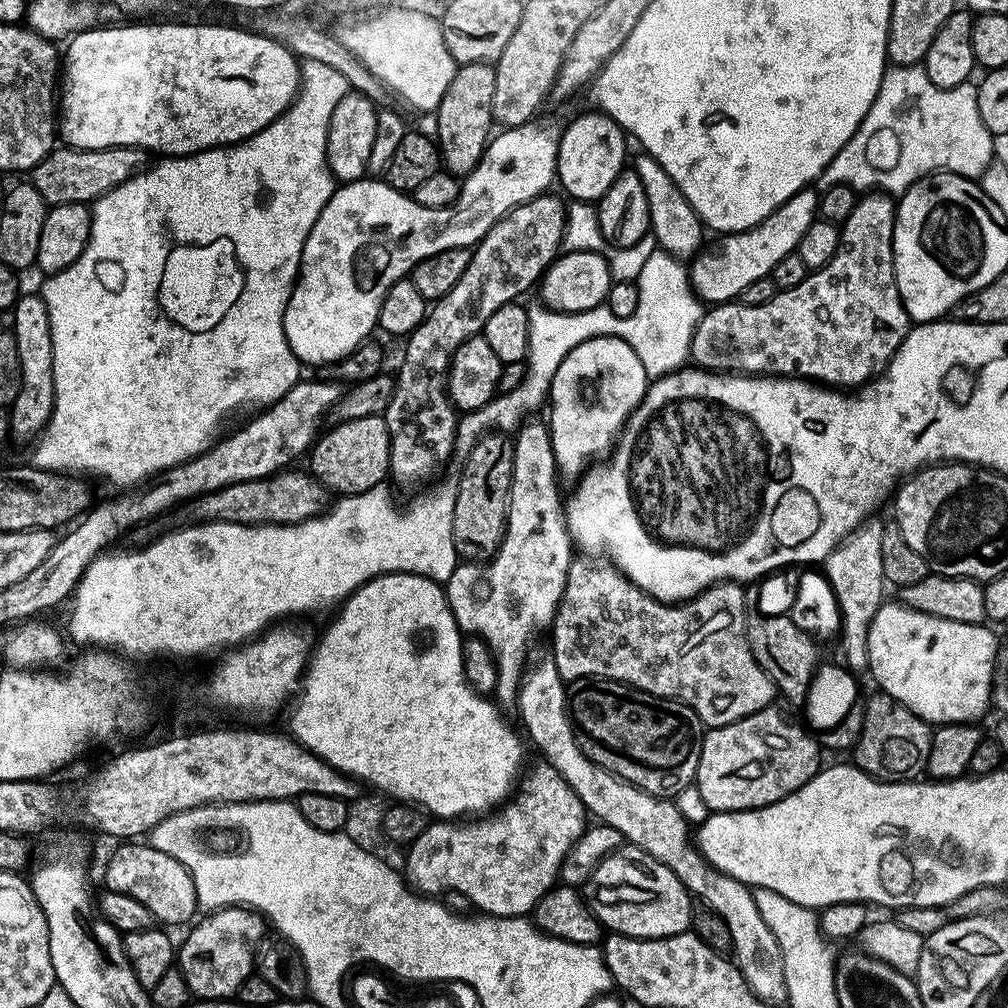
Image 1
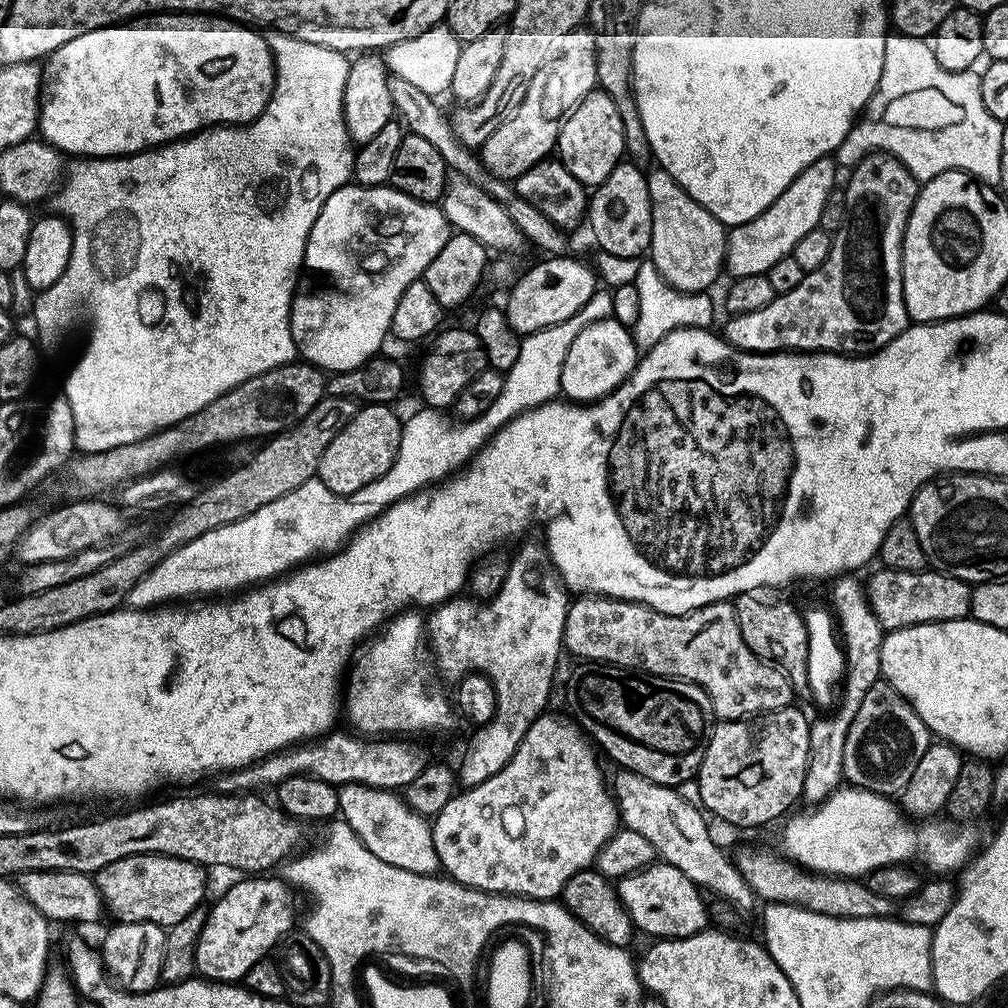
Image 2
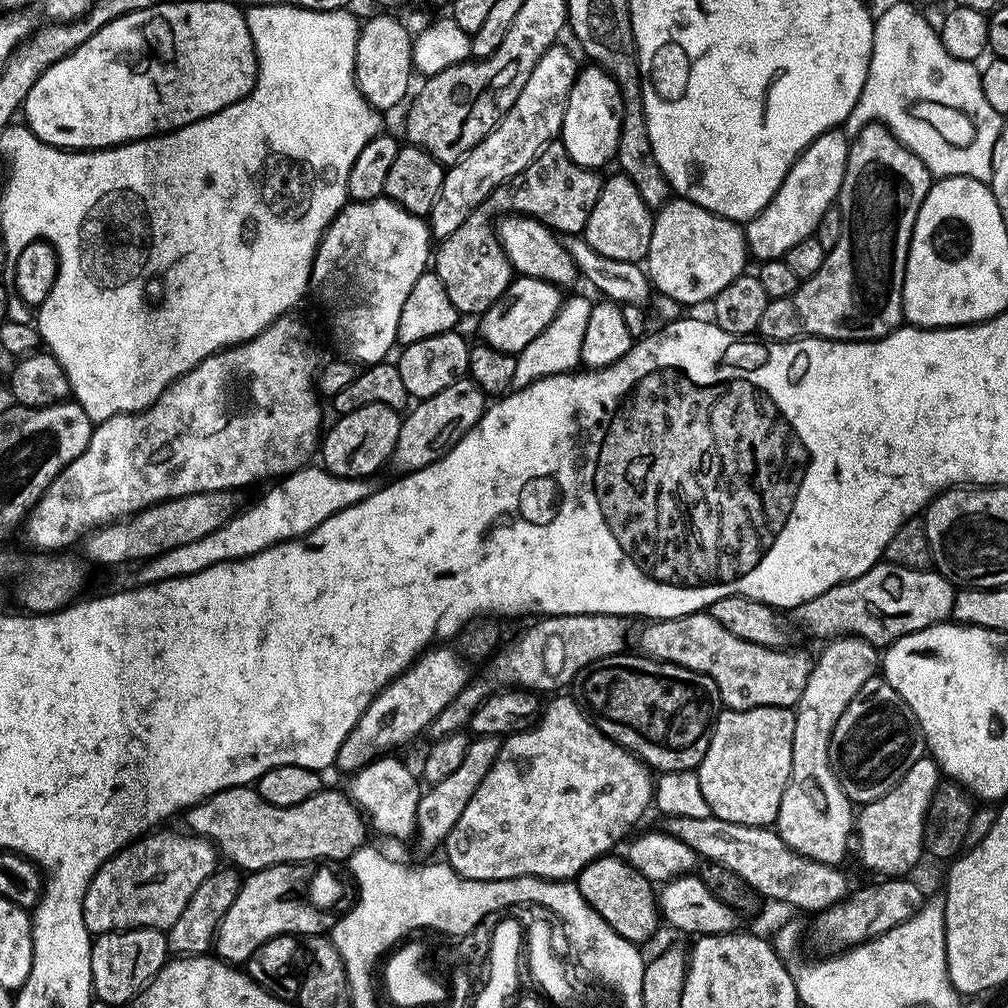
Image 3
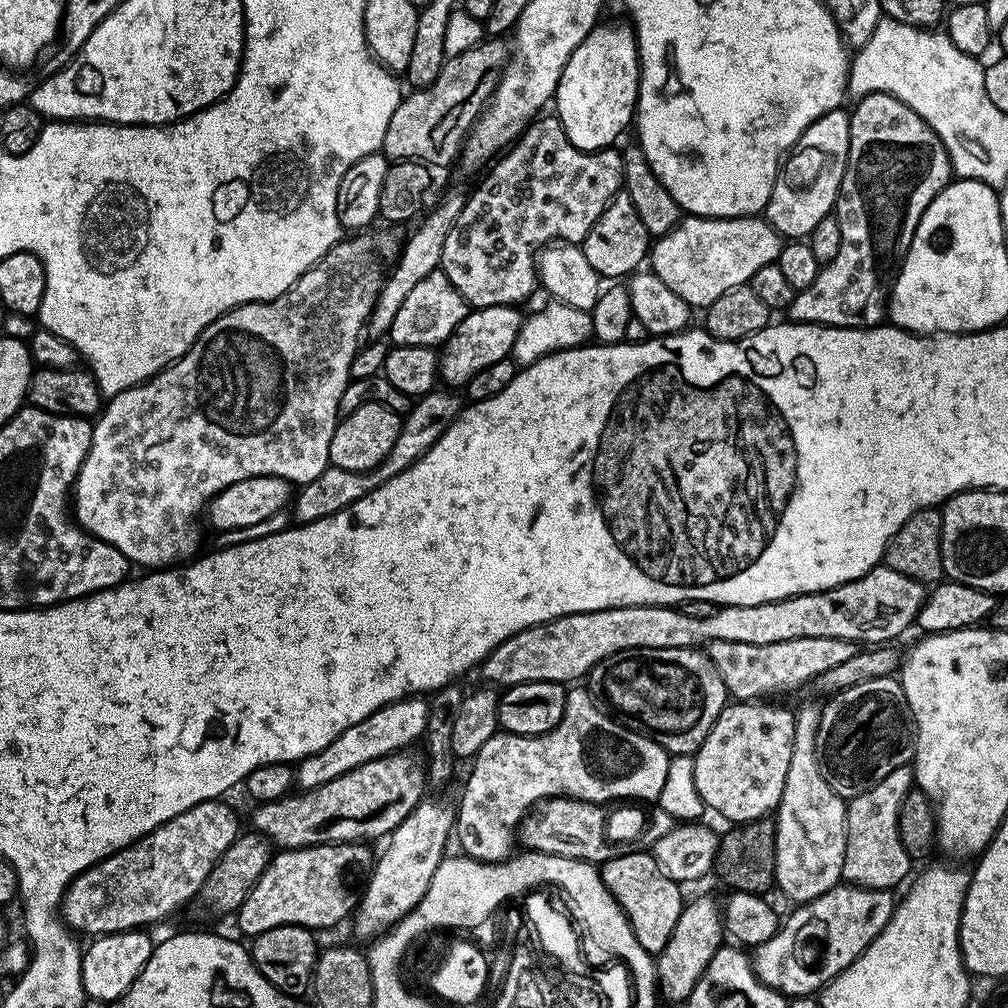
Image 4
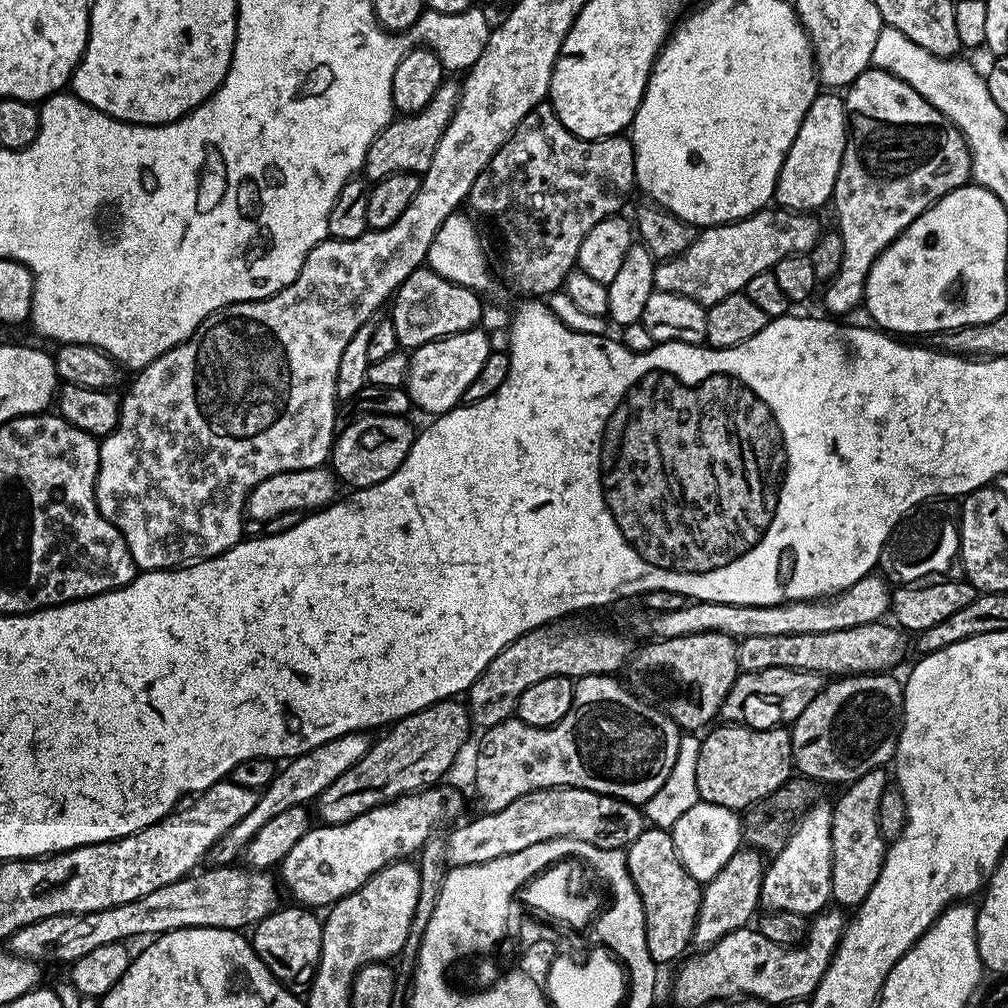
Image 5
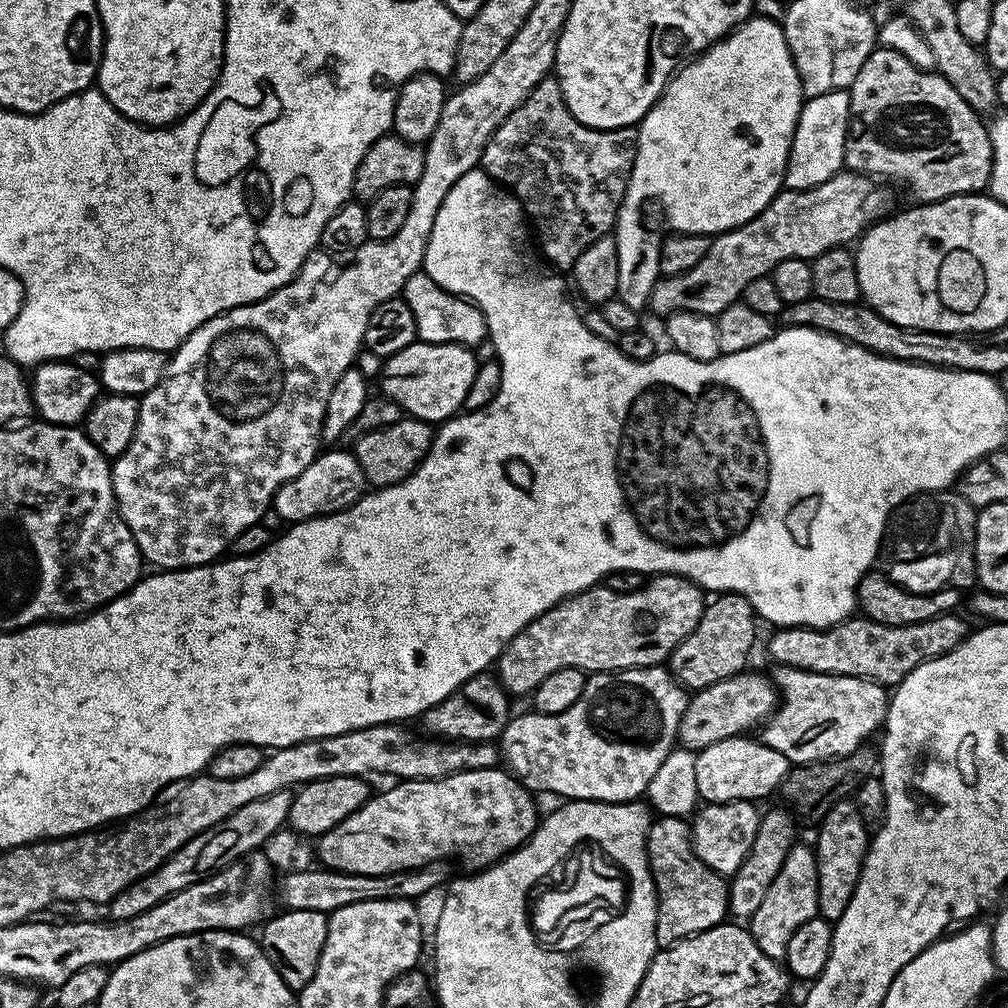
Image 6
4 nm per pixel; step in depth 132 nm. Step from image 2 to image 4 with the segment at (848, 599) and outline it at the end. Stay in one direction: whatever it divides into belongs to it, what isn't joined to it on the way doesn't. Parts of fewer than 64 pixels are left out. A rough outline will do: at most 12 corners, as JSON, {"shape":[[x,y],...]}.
{"shape":[[820,708],[796,712],[776,822],[792,902],[842,880],[848,806],[816,756]]}

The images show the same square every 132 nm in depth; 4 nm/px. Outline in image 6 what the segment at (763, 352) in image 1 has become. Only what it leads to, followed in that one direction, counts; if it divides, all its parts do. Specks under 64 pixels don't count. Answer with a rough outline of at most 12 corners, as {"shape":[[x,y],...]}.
{"shape":[[877,46],[847,89],[844,168],[913,201],[980,194],[988,124]]}

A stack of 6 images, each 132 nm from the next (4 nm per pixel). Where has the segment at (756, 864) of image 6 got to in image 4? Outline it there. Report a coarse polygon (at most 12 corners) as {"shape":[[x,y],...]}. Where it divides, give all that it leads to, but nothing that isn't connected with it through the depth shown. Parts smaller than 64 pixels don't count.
{"shape":[[689,899],[654,960],[663,999],[687,1001],[725,940],[721,905]]}

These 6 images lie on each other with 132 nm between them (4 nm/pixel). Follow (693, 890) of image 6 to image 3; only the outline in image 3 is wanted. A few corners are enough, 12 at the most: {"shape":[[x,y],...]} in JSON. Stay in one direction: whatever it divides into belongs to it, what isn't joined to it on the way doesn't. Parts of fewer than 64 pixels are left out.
{"shape":[[627,859],[591,860],[575,877],[614,931],[644,943],[661,927],[658,892]]}

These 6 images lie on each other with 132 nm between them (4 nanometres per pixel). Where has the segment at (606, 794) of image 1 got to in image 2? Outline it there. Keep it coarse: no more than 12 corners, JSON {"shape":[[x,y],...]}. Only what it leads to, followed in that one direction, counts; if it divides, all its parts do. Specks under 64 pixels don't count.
{"shape":[[620,770],[623,827],[748,914],[758,897],[676,788]]}

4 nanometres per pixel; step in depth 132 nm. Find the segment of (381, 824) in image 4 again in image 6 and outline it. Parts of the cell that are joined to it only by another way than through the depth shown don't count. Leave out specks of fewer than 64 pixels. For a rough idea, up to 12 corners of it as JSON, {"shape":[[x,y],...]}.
{"shape":[[479,672],[424,712],[445,742],[496,742],[510,719],[499,679]]}

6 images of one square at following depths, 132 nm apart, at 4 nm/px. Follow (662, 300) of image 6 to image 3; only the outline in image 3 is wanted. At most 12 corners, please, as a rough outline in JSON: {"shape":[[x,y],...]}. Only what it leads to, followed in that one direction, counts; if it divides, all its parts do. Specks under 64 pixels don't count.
{"shape":[[683,198],[655,213],[646,271],[707,305],[750,264],[744,229]]}

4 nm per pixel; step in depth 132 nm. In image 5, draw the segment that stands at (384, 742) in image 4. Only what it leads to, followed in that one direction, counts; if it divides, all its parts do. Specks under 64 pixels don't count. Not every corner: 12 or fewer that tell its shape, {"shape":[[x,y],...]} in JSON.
{"shape":[[364,732],[291,757],[212,847],[231,865],[270,818],[319,798],[369,751]]}

